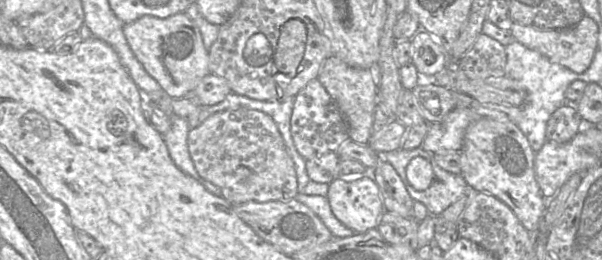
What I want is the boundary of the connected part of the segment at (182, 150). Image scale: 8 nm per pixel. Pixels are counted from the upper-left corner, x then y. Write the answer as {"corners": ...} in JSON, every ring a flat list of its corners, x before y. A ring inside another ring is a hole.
{"corners":[[174,114,170,115,170,119,171,127,163,135,170,158,180,170,197,180,207,191,221,196,220,188,203,179,195,169,187,144,188,133,190,131,188,119]]}

